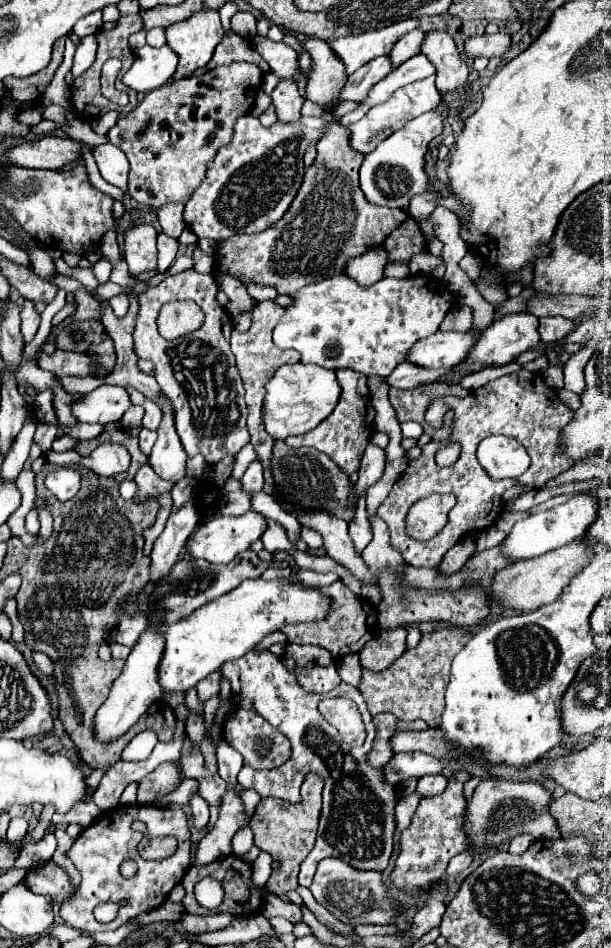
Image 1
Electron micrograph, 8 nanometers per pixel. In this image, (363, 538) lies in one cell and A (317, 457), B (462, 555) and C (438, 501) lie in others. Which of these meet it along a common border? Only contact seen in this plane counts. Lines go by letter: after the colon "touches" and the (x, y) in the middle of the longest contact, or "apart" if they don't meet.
A: touches (355, 512)
B: apart
C: apart

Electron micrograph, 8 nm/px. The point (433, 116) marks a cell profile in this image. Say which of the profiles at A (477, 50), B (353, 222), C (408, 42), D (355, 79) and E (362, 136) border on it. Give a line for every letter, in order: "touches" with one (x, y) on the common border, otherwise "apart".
A: apart
B: touches (365, 196)
C: apart
D: apart
E: touches (399, 129)

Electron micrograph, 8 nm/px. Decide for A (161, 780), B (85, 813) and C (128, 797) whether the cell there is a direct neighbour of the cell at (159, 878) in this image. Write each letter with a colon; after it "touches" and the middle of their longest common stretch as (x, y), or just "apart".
A: touches (144, 803)
B: touches (93, 820)
C: touches (127, 805)

